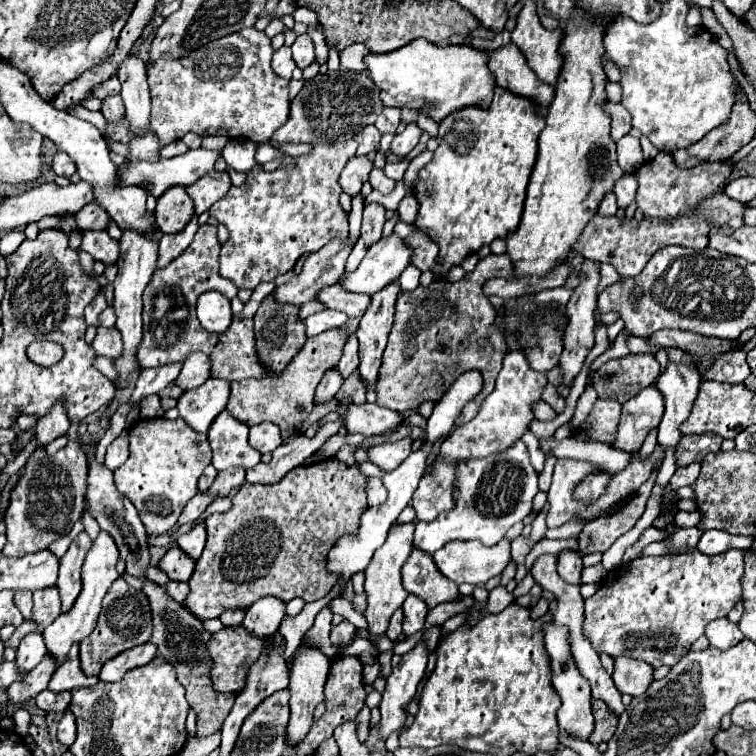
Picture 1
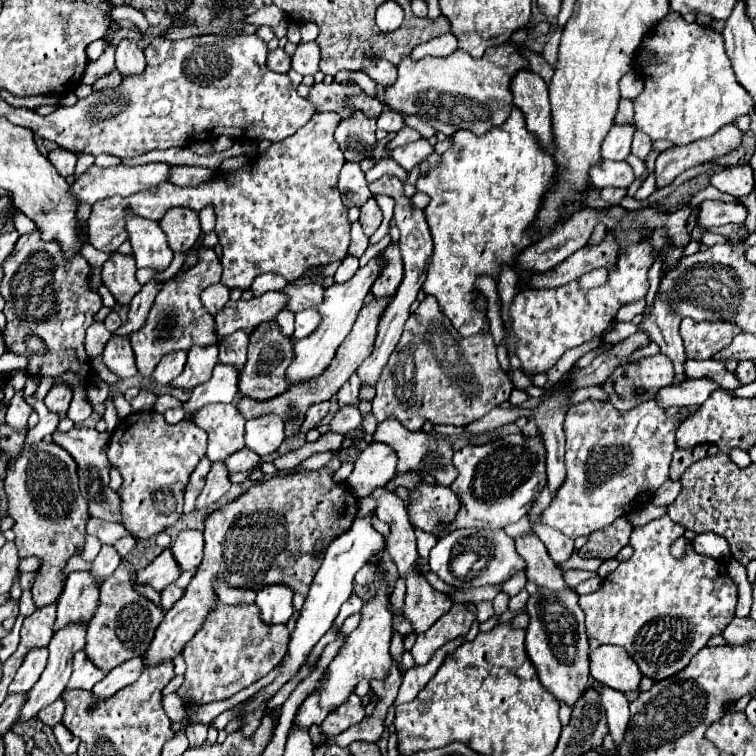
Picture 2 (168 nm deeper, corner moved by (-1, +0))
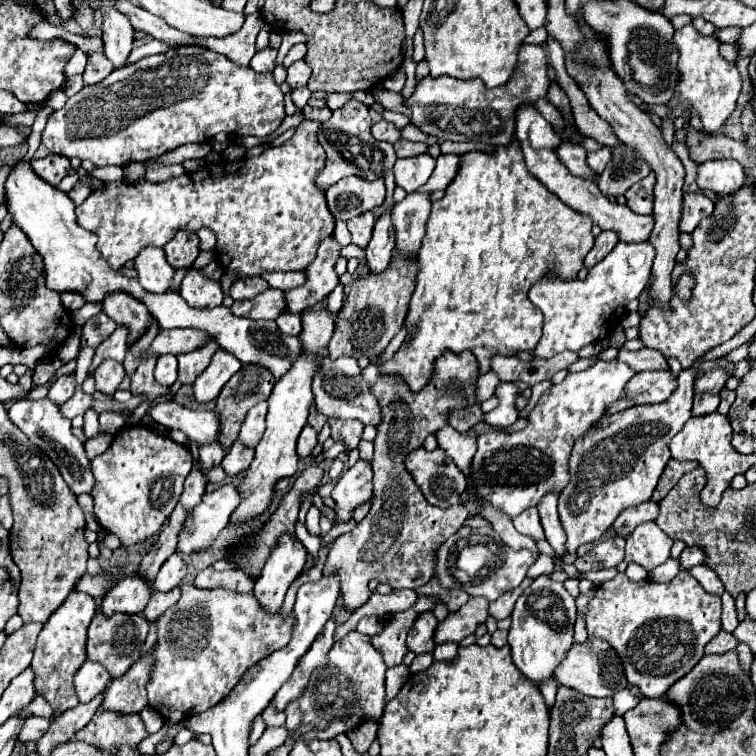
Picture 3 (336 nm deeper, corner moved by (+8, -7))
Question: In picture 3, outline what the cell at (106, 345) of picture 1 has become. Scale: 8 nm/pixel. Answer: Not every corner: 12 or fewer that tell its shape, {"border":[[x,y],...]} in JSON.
{"border":[[103,360],[95,370],[95,388],[115,394],[125,370],[121,362]]}

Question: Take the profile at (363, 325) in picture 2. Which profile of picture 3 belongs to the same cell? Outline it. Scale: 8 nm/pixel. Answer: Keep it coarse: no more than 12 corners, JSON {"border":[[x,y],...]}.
{"border":[[413,270],[367,274],[339,312],[329,356],[375,358],[399,332]]}

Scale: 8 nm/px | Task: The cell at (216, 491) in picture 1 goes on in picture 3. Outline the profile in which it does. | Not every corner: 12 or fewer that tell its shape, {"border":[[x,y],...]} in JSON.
{"border":[[241,442],[221,462],[225,474],[237,476],[253,462],[253,450]]}

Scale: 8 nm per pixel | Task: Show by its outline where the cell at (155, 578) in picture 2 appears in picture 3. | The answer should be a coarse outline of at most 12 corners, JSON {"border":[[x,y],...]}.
{"border":[[137,574],[125,576],[107,592],[105,614],[139,614],[153,586]]}

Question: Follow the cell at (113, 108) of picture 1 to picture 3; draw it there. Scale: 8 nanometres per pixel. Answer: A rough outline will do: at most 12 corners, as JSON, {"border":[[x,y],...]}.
{"border":[[103,52],[89,54],[85,86],[105,80],[113,66]]}

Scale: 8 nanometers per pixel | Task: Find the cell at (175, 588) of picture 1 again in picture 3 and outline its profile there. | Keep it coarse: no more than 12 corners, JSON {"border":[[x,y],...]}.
{"border":[[155,590],[145,612],[147,620],[157,620],[167,608],[175,606],[181,590]]}

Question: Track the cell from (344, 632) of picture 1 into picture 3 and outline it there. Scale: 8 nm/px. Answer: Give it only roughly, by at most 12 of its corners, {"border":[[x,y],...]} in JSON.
{"border":[[433,612],[419,614],[407,634],[409,650],[433,652]]}

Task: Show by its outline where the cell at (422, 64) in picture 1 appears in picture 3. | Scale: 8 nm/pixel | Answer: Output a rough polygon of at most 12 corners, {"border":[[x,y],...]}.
{"border":[[519,46],[513,78],[425,76],[403,100],[441,142],[505,146],[515,110],[545,98],[541,46]]}

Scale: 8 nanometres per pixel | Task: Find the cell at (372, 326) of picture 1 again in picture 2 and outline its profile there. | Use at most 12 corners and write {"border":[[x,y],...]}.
{"border":[[396,243],[382,253],[384,265],[372,285],[374,297],[392,297],[402,281]]}

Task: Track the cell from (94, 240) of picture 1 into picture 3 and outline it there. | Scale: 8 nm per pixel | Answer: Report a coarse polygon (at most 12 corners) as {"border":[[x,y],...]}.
{"border":[[121,290],[105,296],[103,312],[131,330],[129,344],[151,322],[149,310]]}

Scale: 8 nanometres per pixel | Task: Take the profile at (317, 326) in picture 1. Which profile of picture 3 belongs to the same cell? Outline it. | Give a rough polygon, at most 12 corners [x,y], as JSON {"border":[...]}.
{"border":[[283,314],[277,326],[283,334],[301,332],[299,314]]}

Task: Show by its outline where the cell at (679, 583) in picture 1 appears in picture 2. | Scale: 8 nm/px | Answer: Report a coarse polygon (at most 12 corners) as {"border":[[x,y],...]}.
{"border":[[668,515],[580,597],[588,637],[654,681],[734,619],[724,563],[670,545]]}

